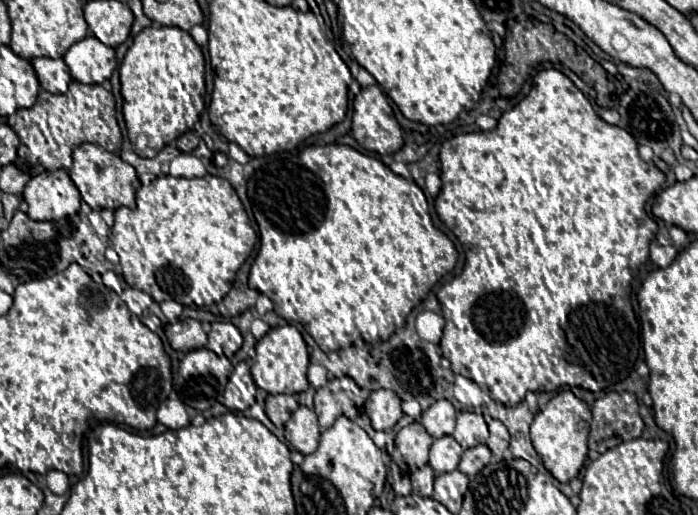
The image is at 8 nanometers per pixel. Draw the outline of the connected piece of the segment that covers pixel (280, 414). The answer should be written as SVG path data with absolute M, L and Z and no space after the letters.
M270 394L266 398L266 414L276 427L284 426L296 408L298 408L298 402L290 394Z

